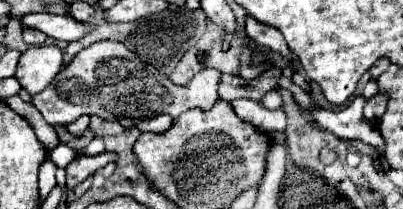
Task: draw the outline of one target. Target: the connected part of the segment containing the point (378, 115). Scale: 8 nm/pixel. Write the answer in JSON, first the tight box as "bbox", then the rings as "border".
{"bbox":[364,94,386,124],"border":[[[376,94],[374,98],[370,98],[364,106],[364,118],[374,124],[382,120],[384,112],[386,112],[386,98],[382,94]]]}

